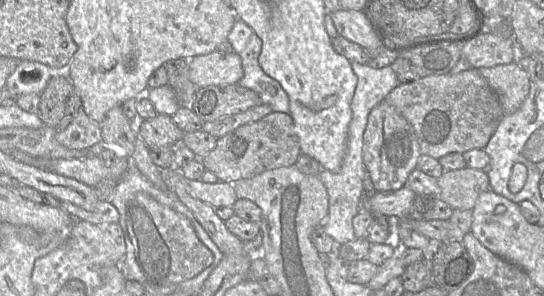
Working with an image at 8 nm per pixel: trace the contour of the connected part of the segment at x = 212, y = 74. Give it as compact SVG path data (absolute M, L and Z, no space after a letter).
M213 51L189 59L189 79L198 87L237 84L243 77L240 54Z

